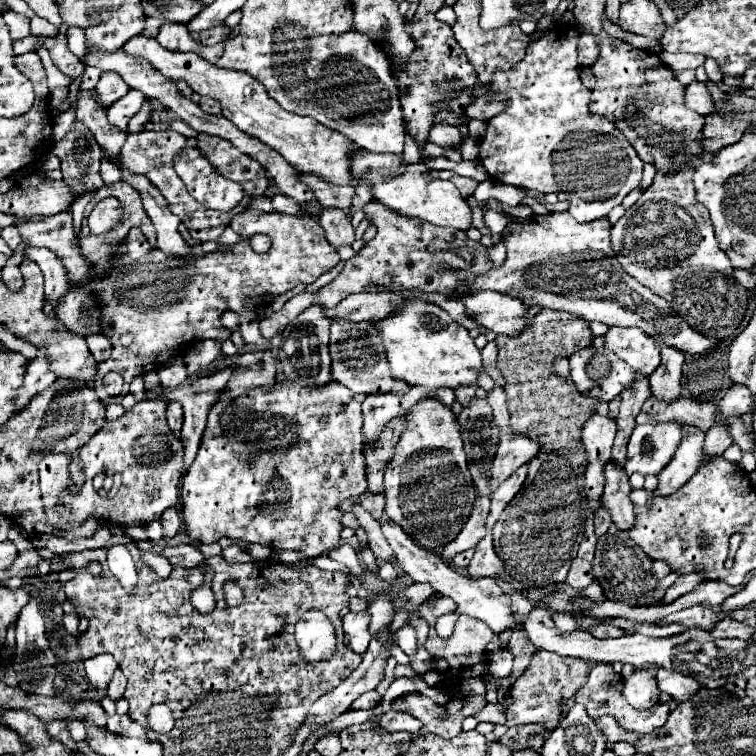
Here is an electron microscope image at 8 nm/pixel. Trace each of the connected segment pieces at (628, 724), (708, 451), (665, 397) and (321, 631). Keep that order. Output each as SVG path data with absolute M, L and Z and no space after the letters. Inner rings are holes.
M597 664L591 668L587 682L575 694L575 702L583 704L593 720L613 716L619 726L633 732L633 720L625 720L625 708L633 706L629 706L629 702L623 698L623 686L617 688L609 672L613 672L613 666L609 664Z
M715 424L703 442L703 464L715 456L721 456L733 442L729 440L729 432L725 432L723 424Z
M665 348L661 350L661 368L649 376L651 384L651 394L657 400L663 402L673 402L681 398L683 390L683 364L685 364L685 354L677 352L675 348Z
M307 612L295 628L301 656L307 662L327 660L335 650L335 628L323 612Z

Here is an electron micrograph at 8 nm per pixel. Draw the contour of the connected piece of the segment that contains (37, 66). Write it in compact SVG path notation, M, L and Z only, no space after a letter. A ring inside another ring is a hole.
M27 52L21 56L15 56L15 64L19 70L43 70L41 58L37 52Z

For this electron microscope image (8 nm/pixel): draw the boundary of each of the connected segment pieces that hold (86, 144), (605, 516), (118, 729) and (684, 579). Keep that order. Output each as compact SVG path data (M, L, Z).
M75 120L71 130L53 144L53 154L61 158L65 184L69 184L79 194L103 186L99 176L99 160L103 158L103 152L97 148L97 142L85 124Z
M601 506L601 508L597 510L597 514L595 514L595 536L601 538L601 534L605 534L609 526L611 526L611 516L609 516L609 512L605 512L605 508Z
M127 714L125 716L109 716L107 720L107 730L119 736L127 736L127 738L137 738L137 736L145 736L145 730L141 724L137 724L135 720L131 720Z
M685 574L685 576L679 576L677 580L675 580L675 584L665 592L665 596L661 598L661 604L671 604L671 602L675 602L679 596L683 596L683 594L687 594L687 592L691 592L697 584L701 584L703 580L701 580L701 574Z

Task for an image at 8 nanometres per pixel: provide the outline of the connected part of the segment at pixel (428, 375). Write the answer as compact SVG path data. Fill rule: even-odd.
M415 300L399 308L393 316L377 322L377 330L383 338L393 376L411 386L445 386L457 390L459 386L477 384L479 374L485 372L481 350L475 346L469 332L437 304L421 304Z

